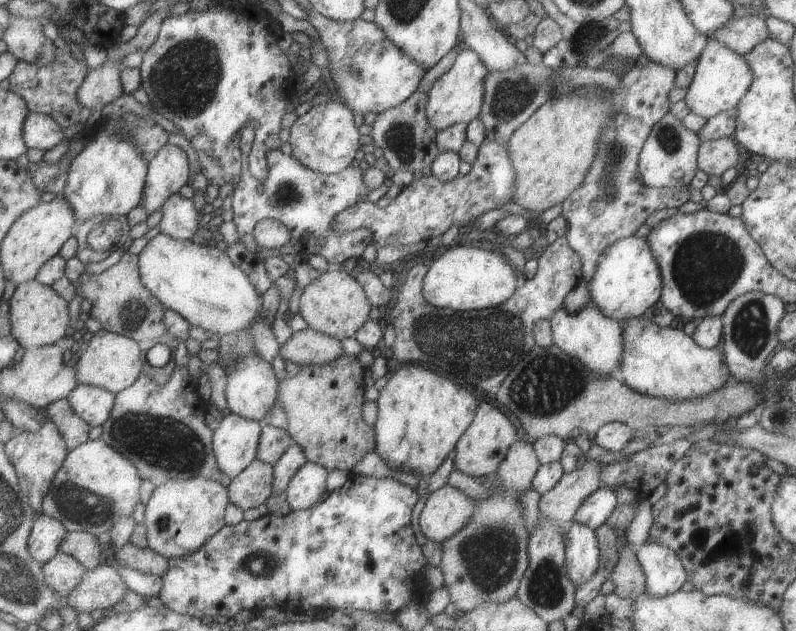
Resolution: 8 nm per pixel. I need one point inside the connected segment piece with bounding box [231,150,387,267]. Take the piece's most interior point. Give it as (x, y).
(305, 201)

